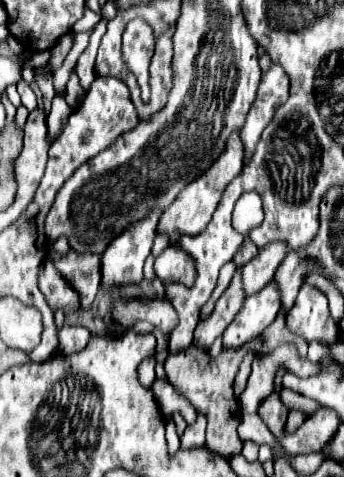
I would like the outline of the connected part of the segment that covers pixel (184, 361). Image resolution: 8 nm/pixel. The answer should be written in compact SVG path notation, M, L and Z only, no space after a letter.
M245 344L243 348L223 348L223 352L217 358L209 358L207 350L191 346L179 354L167 352L167 360L165 360L165 374L169 384L189 400L189 404L195 408L197 414L203 414L207 418L205 446L211 448L211 452L225 456L225 460L231 460L233 456L241 454L243 448L243 442L237 436L241 412L239 412L239 402L233 394L233 378L247 350L249 344Z

